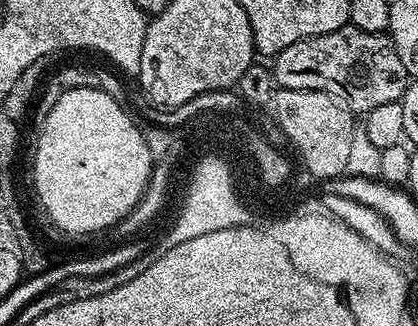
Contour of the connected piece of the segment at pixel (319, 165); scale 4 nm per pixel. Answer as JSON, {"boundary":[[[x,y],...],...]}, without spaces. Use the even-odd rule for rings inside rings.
{"boundary":[[[277,88],[271,103],[277,126],[285,138],[297,149],[301,162],[318,180],[339,177],[347,171],[352,132],[355,127],[354,111],[335,96],[307,88]]]}

